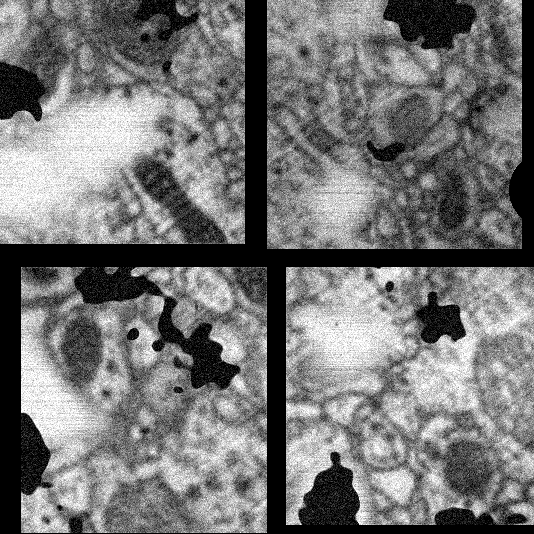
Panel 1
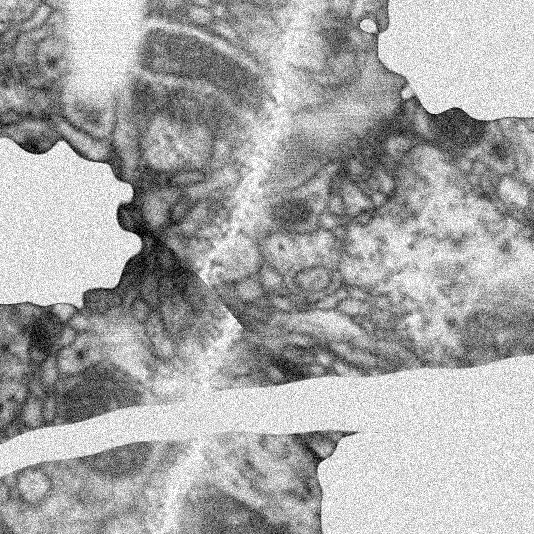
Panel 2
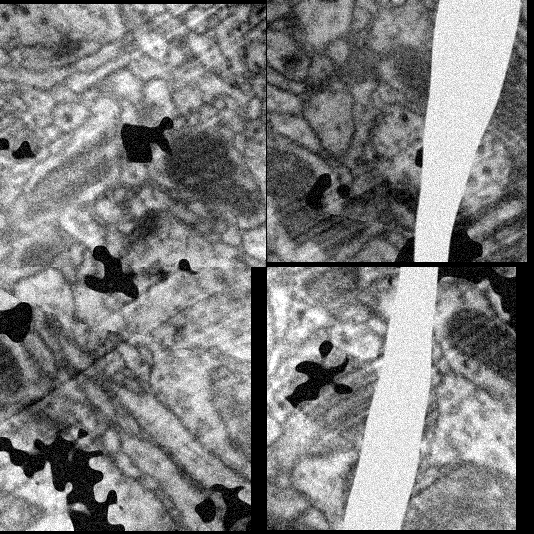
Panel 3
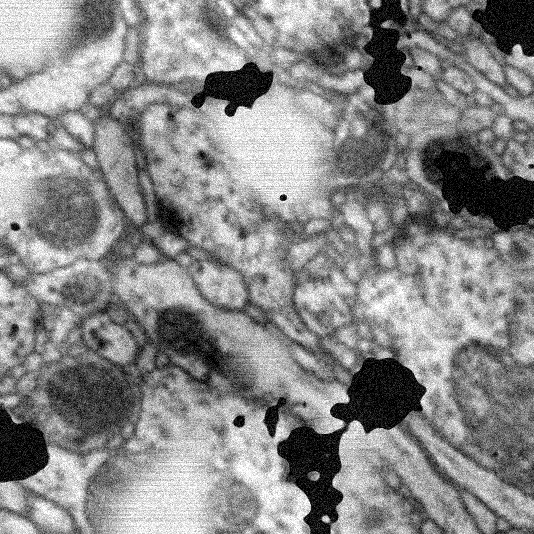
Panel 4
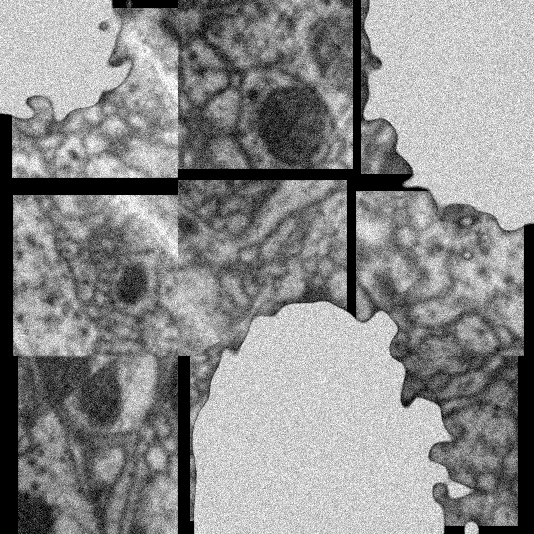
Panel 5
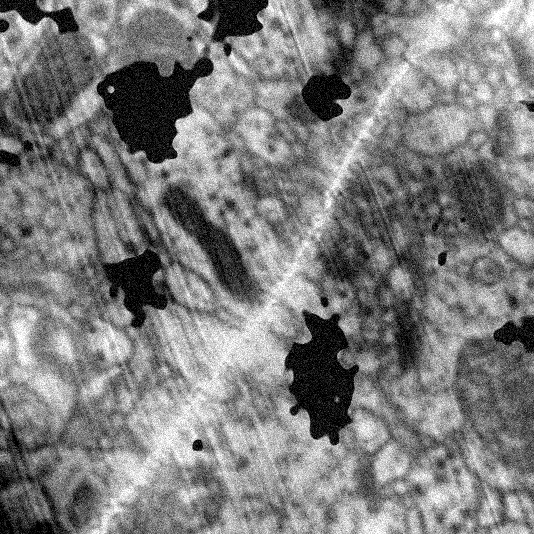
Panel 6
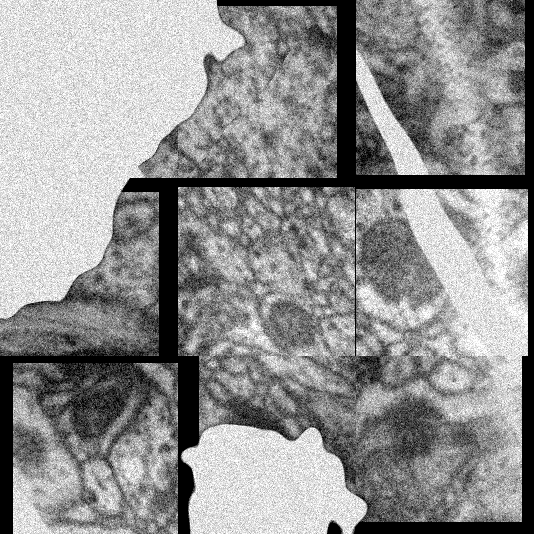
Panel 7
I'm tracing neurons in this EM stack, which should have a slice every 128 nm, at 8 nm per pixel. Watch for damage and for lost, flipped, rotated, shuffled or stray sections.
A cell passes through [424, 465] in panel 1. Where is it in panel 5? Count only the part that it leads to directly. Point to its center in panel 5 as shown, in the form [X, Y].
[284, 127]

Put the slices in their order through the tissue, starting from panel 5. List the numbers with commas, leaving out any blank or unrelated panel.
5, 1, 6, 4, 3, 2, 7

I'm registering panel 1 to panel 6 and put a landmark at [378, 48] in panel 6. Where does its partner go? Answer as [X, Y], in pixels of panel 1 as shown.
[371, 1]

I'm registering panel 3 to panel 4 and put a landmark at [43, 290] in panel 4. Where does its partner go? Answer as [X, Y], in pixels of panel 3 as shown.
[284, 285]

